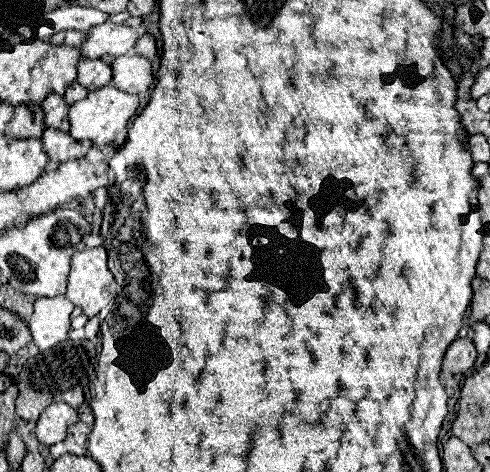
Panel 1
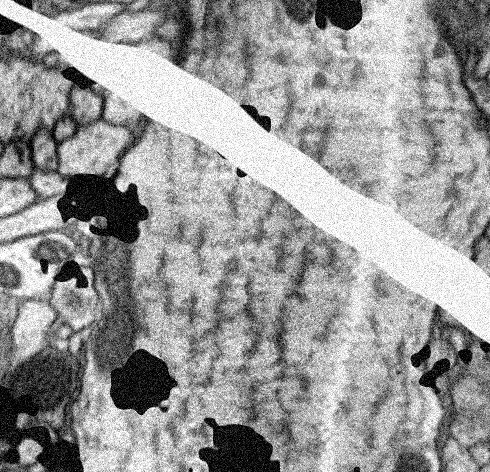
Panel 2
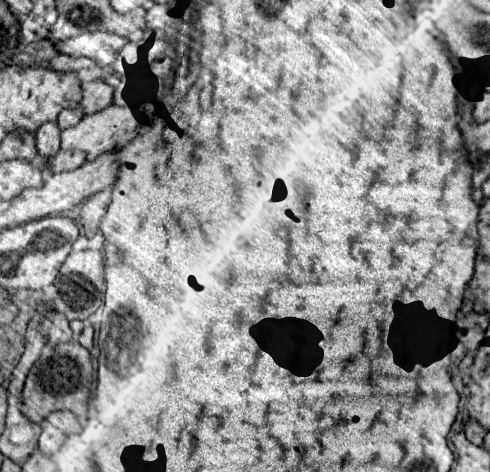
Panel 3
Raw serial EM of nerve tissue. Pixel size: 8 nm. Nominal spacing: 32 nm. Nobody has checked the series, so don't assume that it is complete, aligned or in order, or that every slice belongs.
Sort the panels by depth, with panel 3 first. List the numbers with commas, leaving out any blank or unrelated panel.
3, 2, 1

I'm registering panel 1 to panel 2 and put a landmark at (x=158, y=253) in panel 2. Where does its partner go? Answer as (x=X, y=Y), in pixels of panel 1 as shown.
(x=170, y=217)

